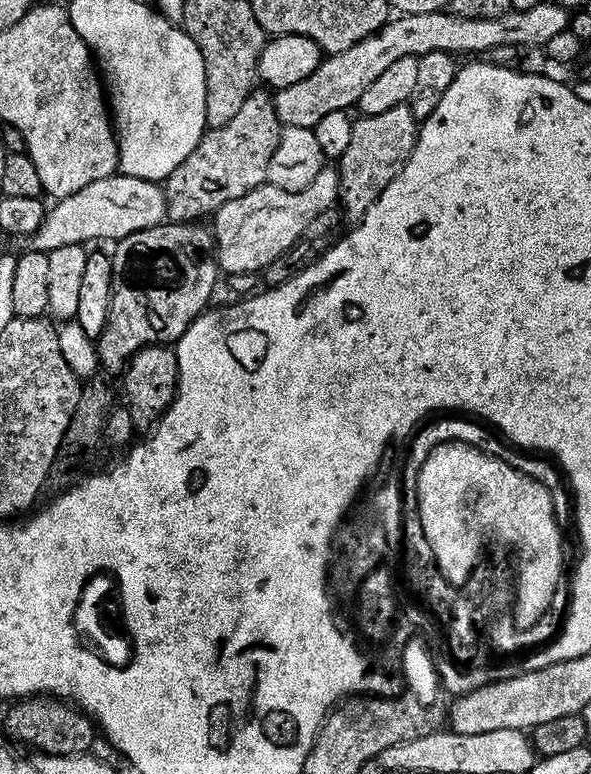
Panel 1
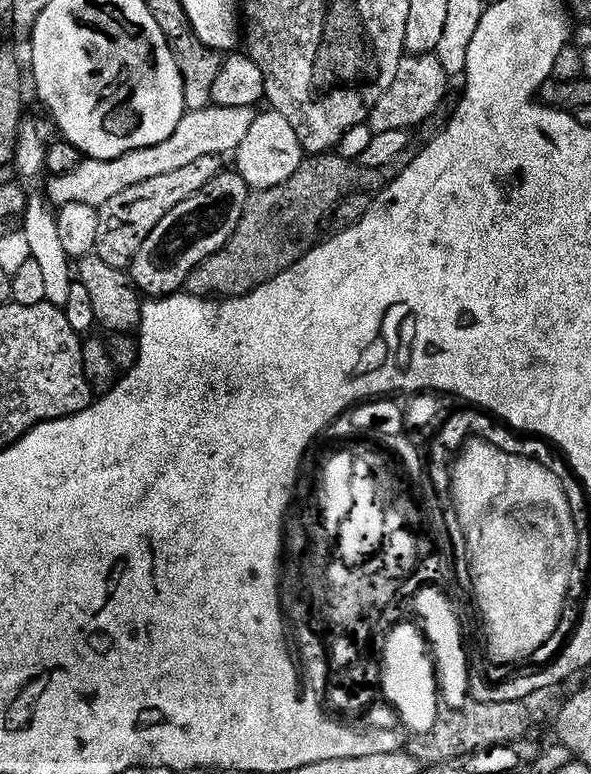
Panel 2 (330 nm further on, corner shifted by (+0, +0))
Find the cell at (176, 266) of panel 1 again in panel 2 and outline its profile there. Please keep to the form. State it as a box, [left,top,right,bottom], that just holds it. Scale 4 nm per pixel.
[130,170,250,298]

